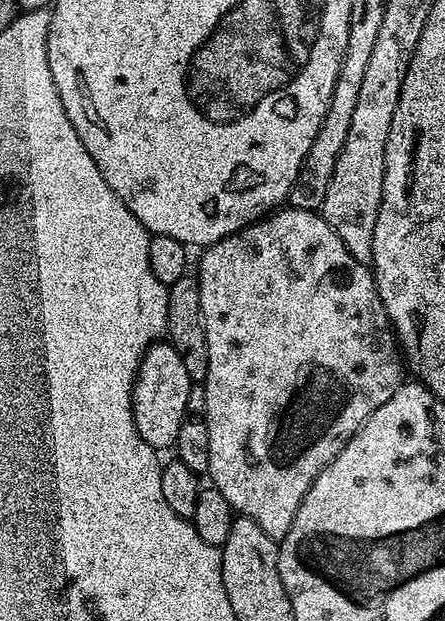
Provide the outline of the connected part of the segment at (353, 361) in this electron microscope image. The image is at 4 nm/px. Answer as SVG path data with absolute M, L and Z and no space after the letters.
M290 206L284 207L282 210L276 210L264 216L263 219L255 221L254 224L248 224L246 228L234 232L224 240L217 241L216 244L206 245L202 252L203 257L199 260L197 279L201 290L201 318L205 326L205 342L209 346L209 374L201 382L205 390L205 410L202 419L206 420L209 426L209 466L206 475L211 476L210 483L217 490L221 490L222 496L229 501L229 506L235 513L253 518L253 522L257 522L257 526L261 526L261 530L265 530L265 534L269 534L269 538L273 538L278 542L285 538L285 534L289 534L289 530L293 526L293 518L297 514L309 486L313 486L317 474L321 474L321 470L325 470L325 466L329 466L329 462L333 462L333 458L337 458L337 454L341 454L341 450L347 445L354 432L363 425L365 418L369 418L369 414L373 414L373 410L377 410L377 406L385 406L385 402L389 402L389 398L393 398L395 391L404 384L405 360L401 355L400 345L397 343L395 329L392 328L390 320L387 319L387 311L379 297L379 291L375 285L374 271L357 258L353 258L353 254L349 254L349 250L345 250L345 242L341 242L341 238L337 238L333 226L329 226L329 222L325 222L325 218L319 212L310 212L309 210L301 210Z

